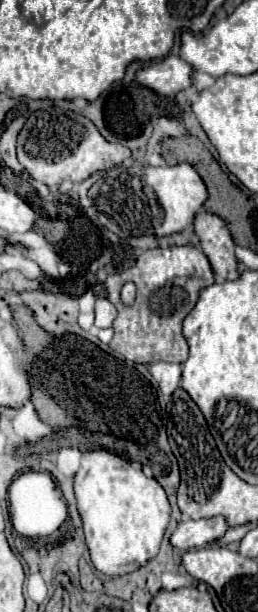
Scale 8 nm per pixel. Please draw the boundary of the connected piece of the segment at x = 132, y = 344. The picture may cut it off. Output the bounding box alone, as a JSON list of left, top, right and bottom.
[106,247,214,363]

